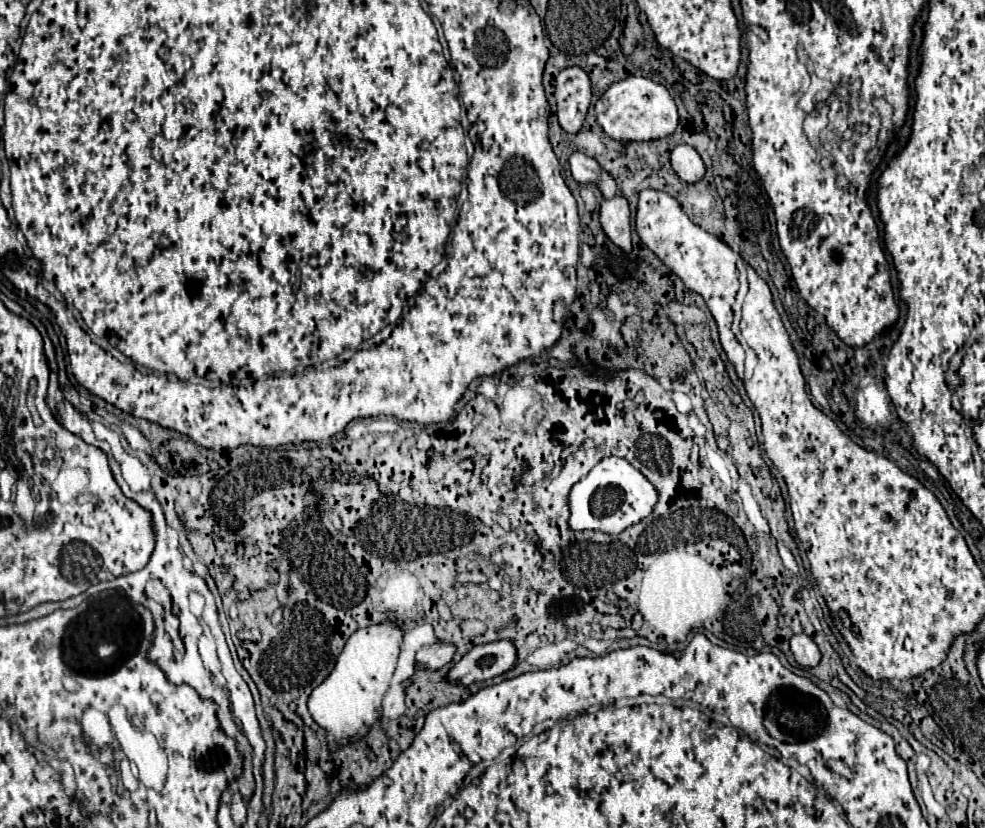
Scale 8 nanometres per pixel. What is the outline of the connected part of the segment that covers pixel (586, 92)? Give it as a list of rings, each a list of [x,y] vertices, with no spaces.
[[[580,66],[564,68],[556,76],[556,102],[558,102],[558,120],[560,126],[576,134],[582,128],[582,122],[586,118],[588,106],[592,102],[592,90],[590,90],[590,78]]]

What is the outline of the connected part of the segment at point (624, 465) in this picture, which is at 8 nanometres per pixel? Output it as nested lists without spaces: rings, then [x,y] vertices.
[[[608,456],[586,476],[574,484],[570,492],[570,528],[572,530],[600,530],[606,534],[620,534],[632,524],[638,524],[654,510],[658,502],[658,490],[646,480],[646,476],[630,466],[624,458]]]

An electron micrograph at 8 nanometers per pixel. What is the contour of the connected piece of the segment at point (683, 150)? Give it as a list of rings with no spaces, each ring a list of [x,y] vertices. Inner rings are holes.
[[[680,144],[672,150],[670,154],[670,162],[672,162],[672,168],[674,172],[688,184],[694,184],[698,180],[704,178],[704,172],[706,172],[706,166],[700,158],[700,154],[688,146],[688,144]]]

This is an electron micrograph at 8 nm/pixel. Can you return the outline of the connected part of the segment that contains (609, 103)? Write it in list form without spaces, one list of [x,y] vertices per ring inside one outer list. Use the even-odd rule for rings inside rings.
[[[628,76],[620,82],[614,82],[604,96],[594,104],[598,126],[618,142],[632,140],[658,140],[674,134],[680,124],[680,114],[670,92],[650,78],[644,76]]]

